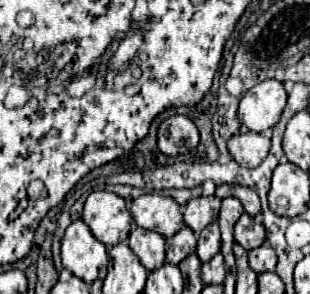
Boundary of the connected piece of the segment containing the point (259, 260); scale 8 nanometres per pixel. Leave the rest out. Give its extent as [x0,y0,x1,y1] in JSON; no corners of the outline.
[248,242,276,274]

